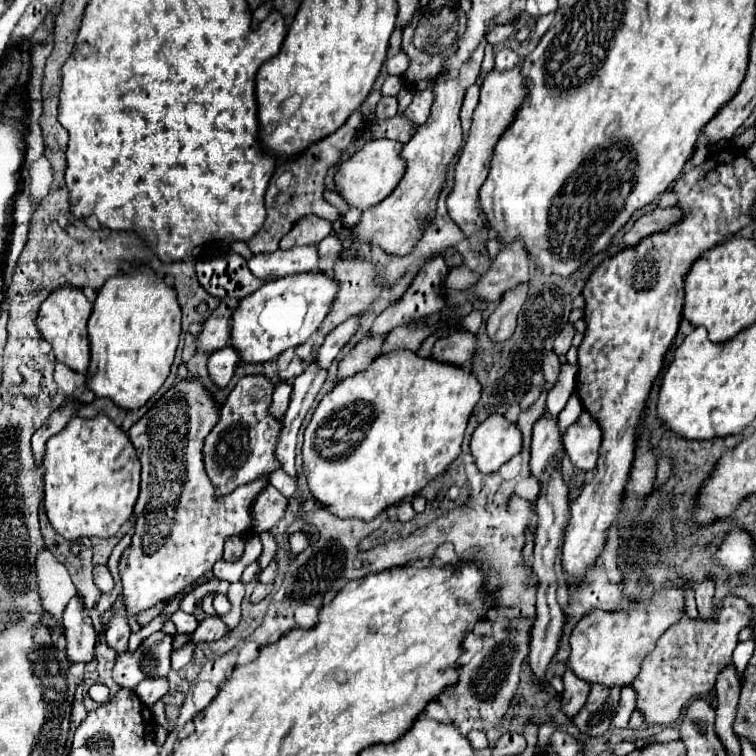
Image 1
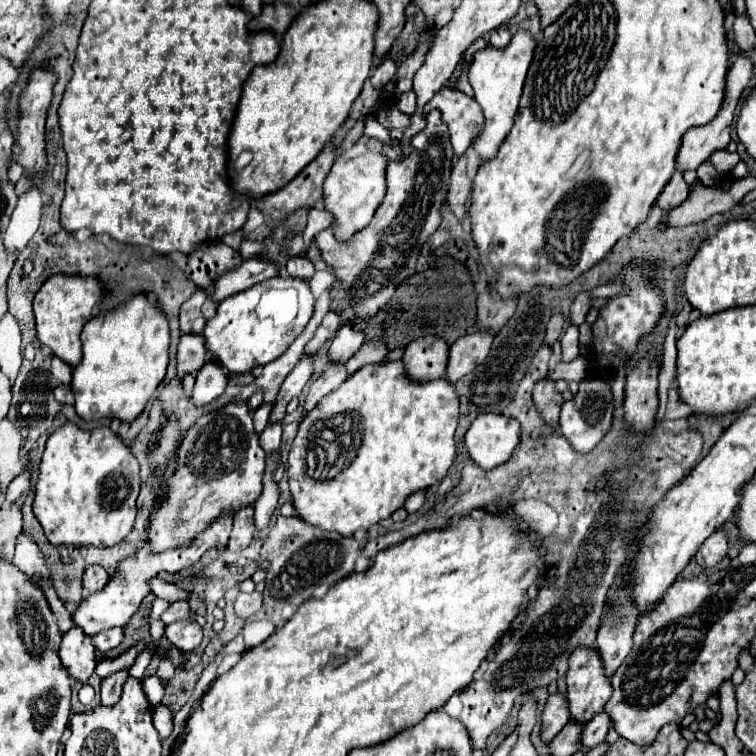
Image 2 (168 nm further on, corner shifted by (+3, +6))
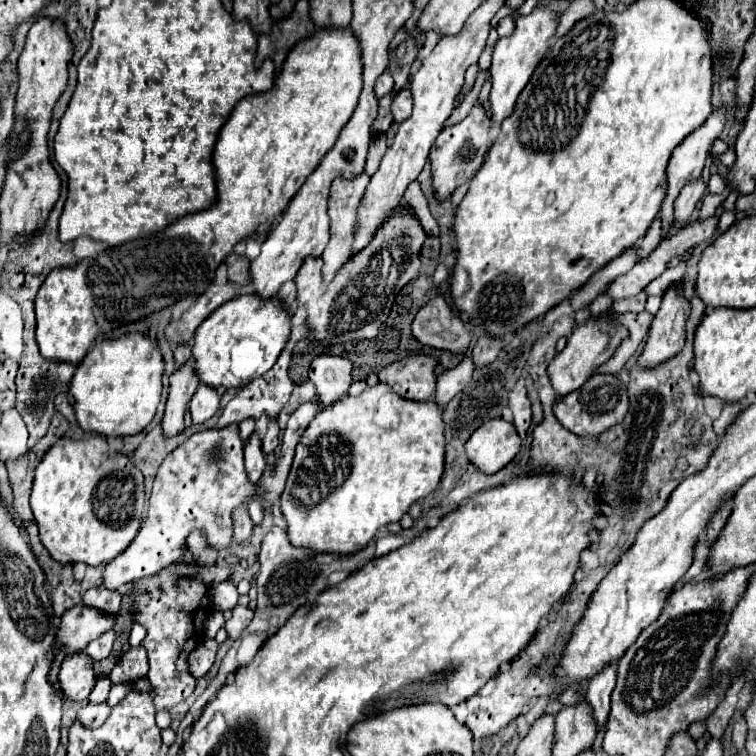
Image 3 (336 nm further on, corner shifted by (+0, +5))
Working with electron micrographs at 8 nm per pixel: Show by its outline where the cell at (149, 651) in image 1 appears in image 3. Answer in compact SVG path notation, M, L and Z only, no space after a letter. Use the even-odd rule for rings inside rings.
M89 703L87 707L83 707L83 709L77 713L77 719L79 719L83 725L97 727L97 725L103 725L103 723L105 723L105 719L109 717L109 713L111 713L109 703Z

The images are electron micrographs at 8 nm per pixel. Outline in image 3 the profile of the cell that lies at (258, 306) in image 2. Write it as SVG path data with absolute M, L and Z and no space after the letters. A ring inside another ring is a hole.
M247 293L217 307L195 331L193 359L195 371L205 385L215 389L243 387L251 379L261 377L279 359L283 347L291 335L293 311L285 307L277 297L257 297Z

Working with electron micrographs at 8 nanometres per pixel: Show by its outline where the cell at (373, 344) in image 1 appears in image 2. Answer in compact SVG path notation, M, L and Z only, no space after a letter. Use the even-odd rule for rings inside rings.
M330 364L328 370L316 382L312 382L310 392L308 392L306 400L304 400L304 412L302 412L302 416L306 416L318 404L320 398L324 398L326 394L334 392L344 380L346 380L346 368L338 366L338 364Z

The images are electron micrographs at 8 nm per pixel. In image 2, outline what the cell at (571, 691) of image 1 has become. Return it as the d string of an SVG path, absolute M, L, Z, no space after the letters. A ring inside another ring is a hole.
M554 694L548 698L548 702L544 704L542 710L542 732L540 738L544 744L550 744L552 738L566 726L568 722L568 704L566 698L562 694Z

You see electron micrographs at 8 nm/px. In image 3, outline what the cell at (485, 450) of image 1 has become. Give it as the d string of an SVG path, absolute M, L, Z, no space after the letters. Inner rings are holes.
M497 417L485 421L467 441L469 461L483 473L493 475L513 461L521 447L515 425Z

